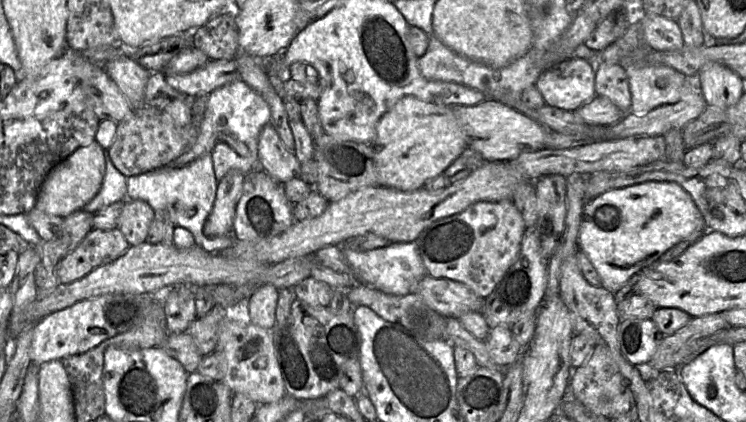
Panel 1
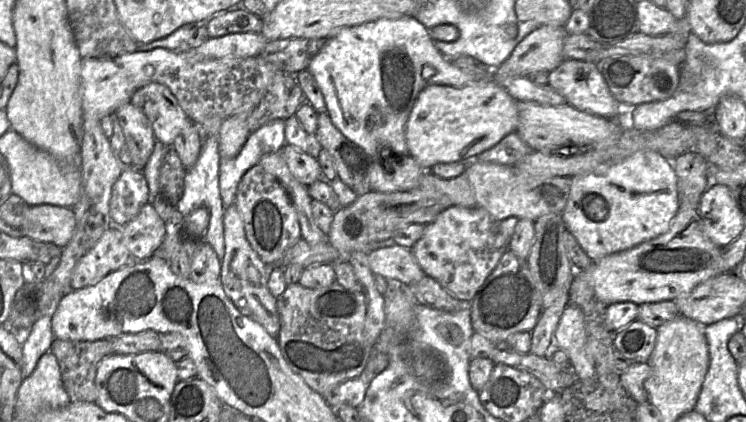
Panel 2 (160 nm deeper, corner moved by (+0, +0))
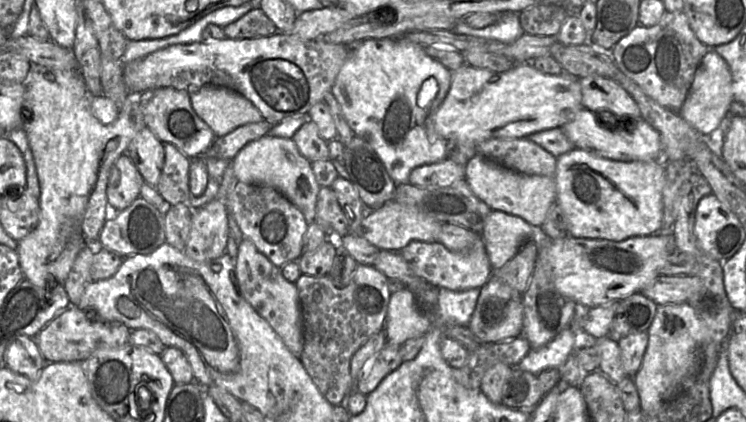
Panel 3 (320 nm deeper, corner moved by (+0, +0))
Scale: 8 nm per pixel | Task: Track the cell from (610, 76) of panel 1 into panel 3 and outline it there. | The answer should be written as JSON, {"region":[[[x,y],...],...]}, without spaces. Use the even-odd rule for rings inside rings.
{"region":[[[666,11],[656,25],[652,27],[638,25],[630,34],[622,38],[612,50],[612,60],[628,78],[637,83],[656,102],[668,110],[680,113],[695,72],[709,51],[710,48],[702,44],[693,33],[684,11],[676,13]]]}

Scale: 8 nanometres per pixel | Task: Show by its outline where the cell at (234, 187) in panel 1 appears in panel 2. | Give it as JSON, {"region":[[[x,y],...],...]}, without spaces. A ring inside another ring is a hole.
{"region":[[[235,204],[224,212],[225,254],[221,260],[220,281],[225,294],[246,317],[260,324],[271,336],[277,337],[281,323],[277,300],[268,288],[272,266],[264,263],[248,242],[243,221]]]}

